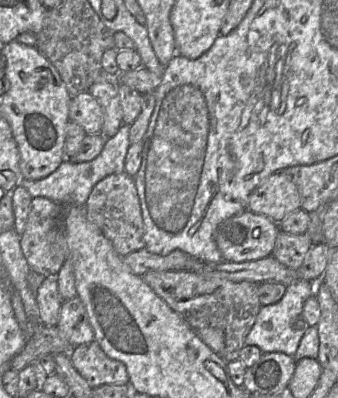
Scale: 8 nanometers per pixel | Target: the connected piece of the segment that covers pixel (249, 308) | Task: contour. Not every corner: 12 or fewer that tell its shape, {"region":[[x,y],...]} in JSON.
{"region":[[188,270],[142,278],[194,331],[221,329],[238,359],[260,283]]}

